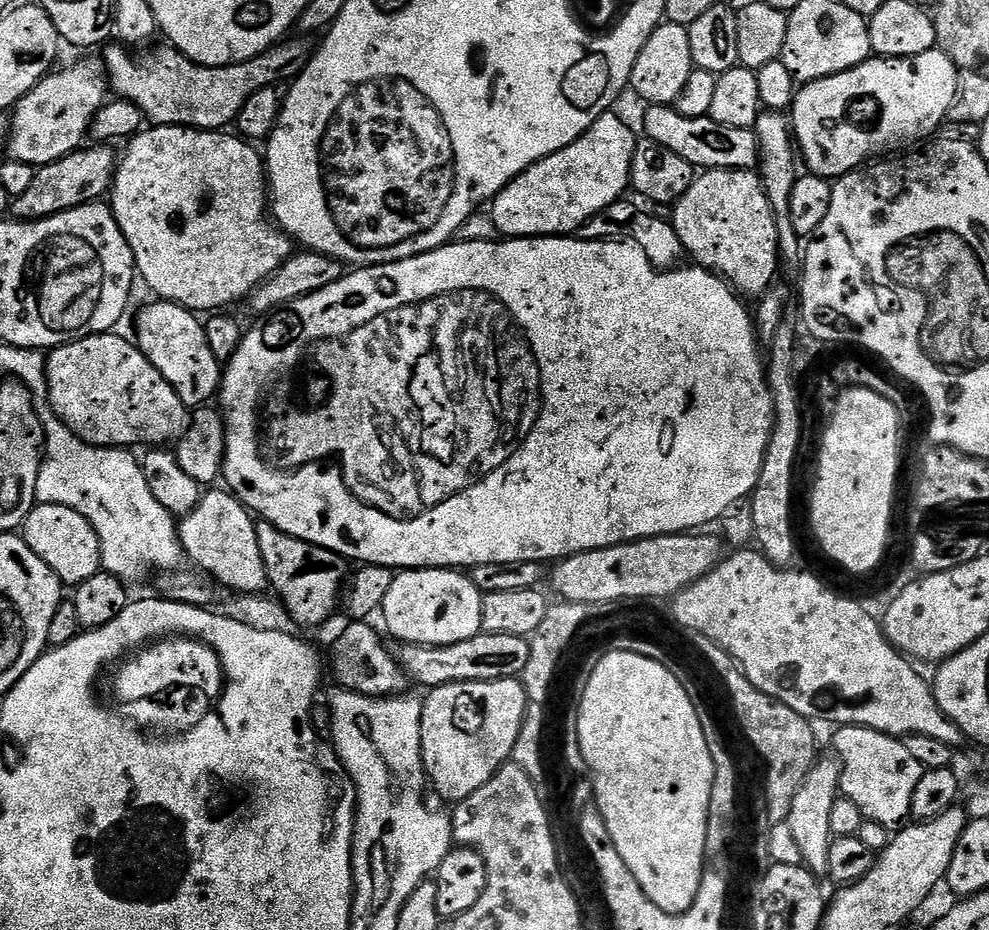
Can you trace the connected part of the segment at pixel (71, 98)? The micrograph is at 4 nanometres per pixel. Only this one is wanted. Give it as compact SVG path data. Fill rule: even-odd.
M80 60L77 64L62 69L61 72L56 71L49 71L48 75L40 79L38 86L30 90L30 94L23 96L16 103L16 107L11 109L6 152L13 161L43 166L66 158L85 143L93 117L106 103L110 86L104 79L103 65L99 61Z

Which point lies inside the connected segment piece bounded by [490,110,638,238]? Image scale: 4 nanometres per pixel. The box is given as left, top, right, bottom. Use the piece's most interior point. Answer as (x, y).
(555, 197)

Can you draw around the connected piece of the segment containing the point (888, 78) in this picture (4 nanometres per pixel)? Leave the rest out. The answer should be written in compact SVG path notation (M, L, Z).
M937 47L931 48L926 54L910 58L876 56L863 60L861 64L842 74L807 81L797 91L790 109L794 144L802 157L803 167L805 164L808 167L805 169L813 176L839 178L883 157L888 154L883 152L888 152L891 148L900 148L903 144L931 137L936 134L931 132L938 131L940 123L944 124L948 120L948 111L954 102L959 81L960 72L955 62Z

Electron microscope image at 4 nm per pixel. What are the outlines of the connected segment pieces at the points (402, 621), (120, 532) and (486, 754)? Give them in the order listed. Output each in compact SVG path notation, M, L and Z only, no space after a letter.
M413 568L400 570L392 577L382 609L389 637L397 636L405 644L429 644L446 647L465 642L482 632L483 595L474 586L471 575L450 568Z
M59 426L60 428L49 427L46 432L44 442L44 460L40 464L40 473L38 474L38 486L36 487L36 498L41 504L61 504L70 510L74 510L78 514L82 514L82 518L86 518L86 522L90 522L90 526L96 532L96 543L98 545L98 560L102 565L103 571L109 572L111 576L127 582L129 585L136 584L139 580L144 580L148 575L163 574L166 572L177 571L181 567L180 563L185 563L186 557L184 547L180 545L180 537L178 535L177 517L170 515L166 510L162 510L162 506L154 499L154 494L150 494L150 486L146 486L146 474L142 474L140 469L140 460L132 457L133 453L126 448L99 448L93 444L88 444L82 438L78 438L67 426Z
M516 678L496 681L458 681L455 684L446 684L439 688L433 688L427 695L429 696L425 695L423 697L424 709L420 715L420 753L424 759L426 780L430 785L431 791L433 788L442 799L459 802L465 800L470 794L474 794L474 790L482 790L482 786L486 786L486 782L490 782L490 778L494 778L497 770L511 761L514 742L518 742L518 734L522 730L522 722L528 709L528 695L524 692L523 683Z

